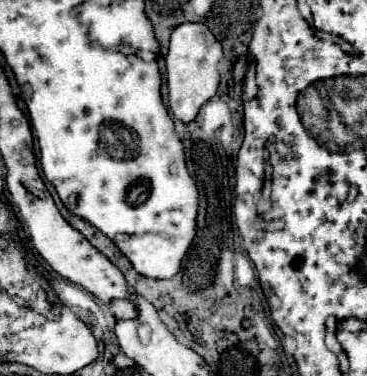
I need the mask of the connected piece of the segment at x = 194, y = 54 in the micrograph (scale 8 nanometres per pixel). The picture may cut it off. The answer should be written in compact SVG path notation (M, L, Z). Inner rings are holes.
M184 22L174 28L168 56L166 56L166 72L168 72L168 90L170 90L170 110L182 122L192 122L202 108L218 90L218 62L222 60L222 46L214 38L214 34L200 22Z

